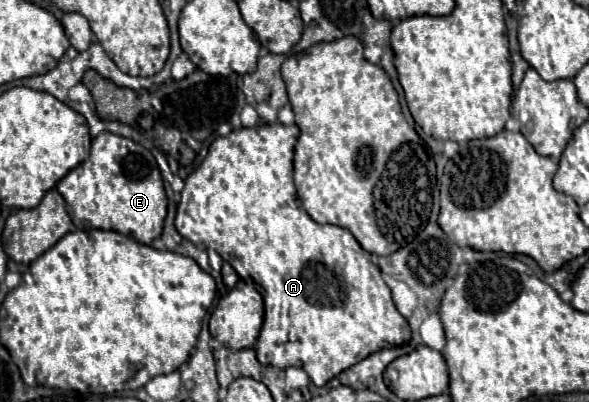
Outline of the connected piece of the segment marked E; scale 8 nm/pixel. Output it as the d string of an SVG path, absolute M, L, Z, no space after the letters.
M112 132L96 136L88 160L70 170L56 188L72 208L74 216L88 228L114 230L148 246L162 234L166 192L158 164L150 150L130 138Z

